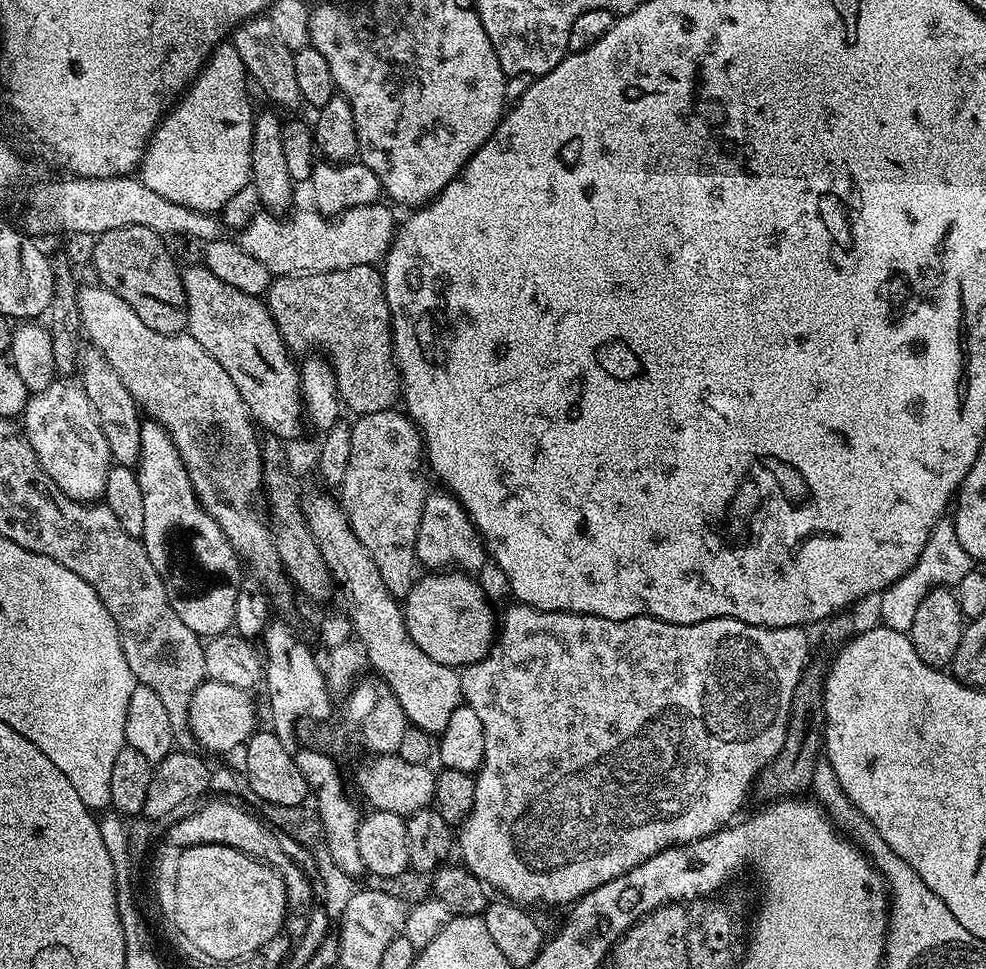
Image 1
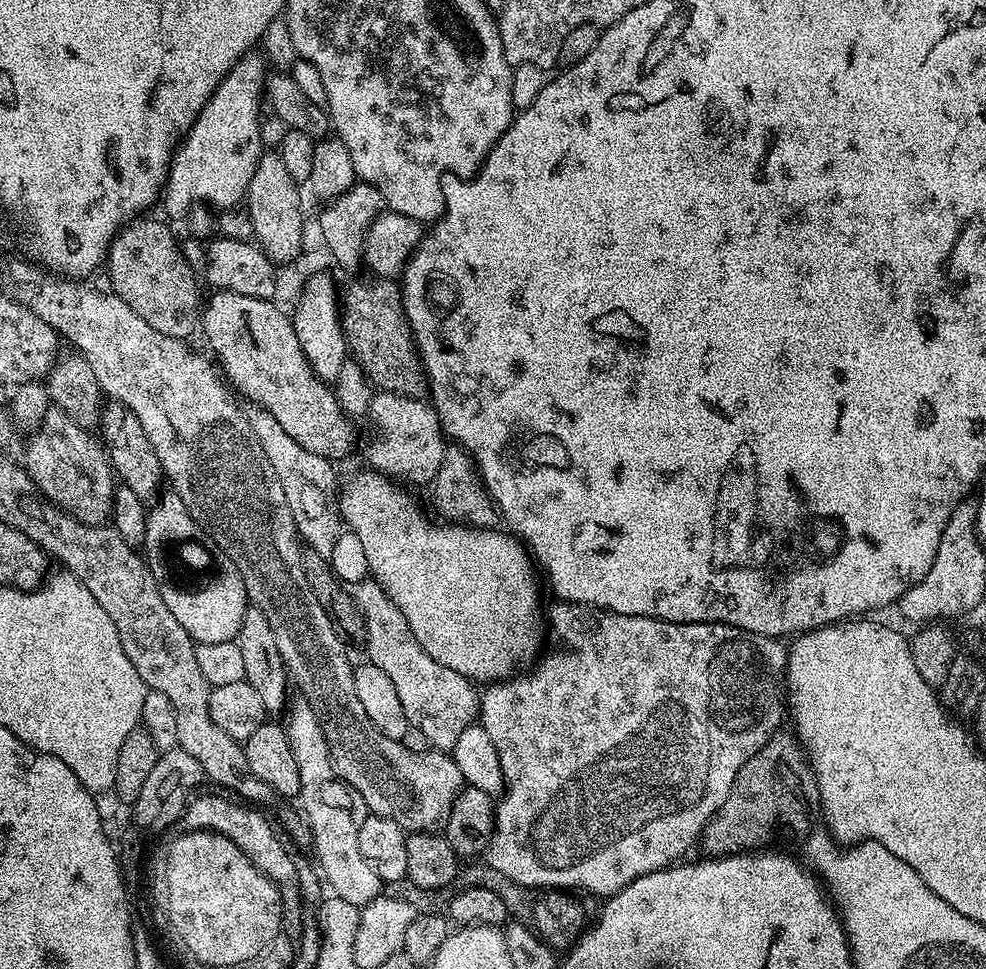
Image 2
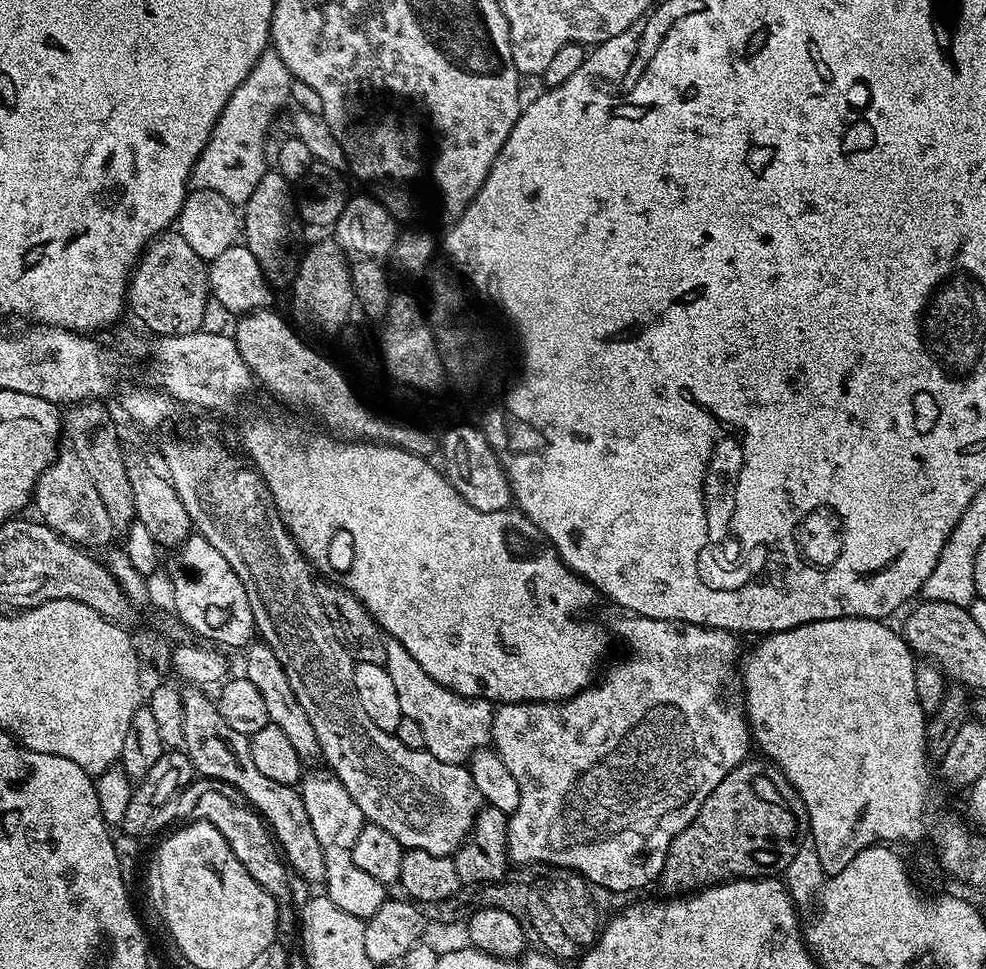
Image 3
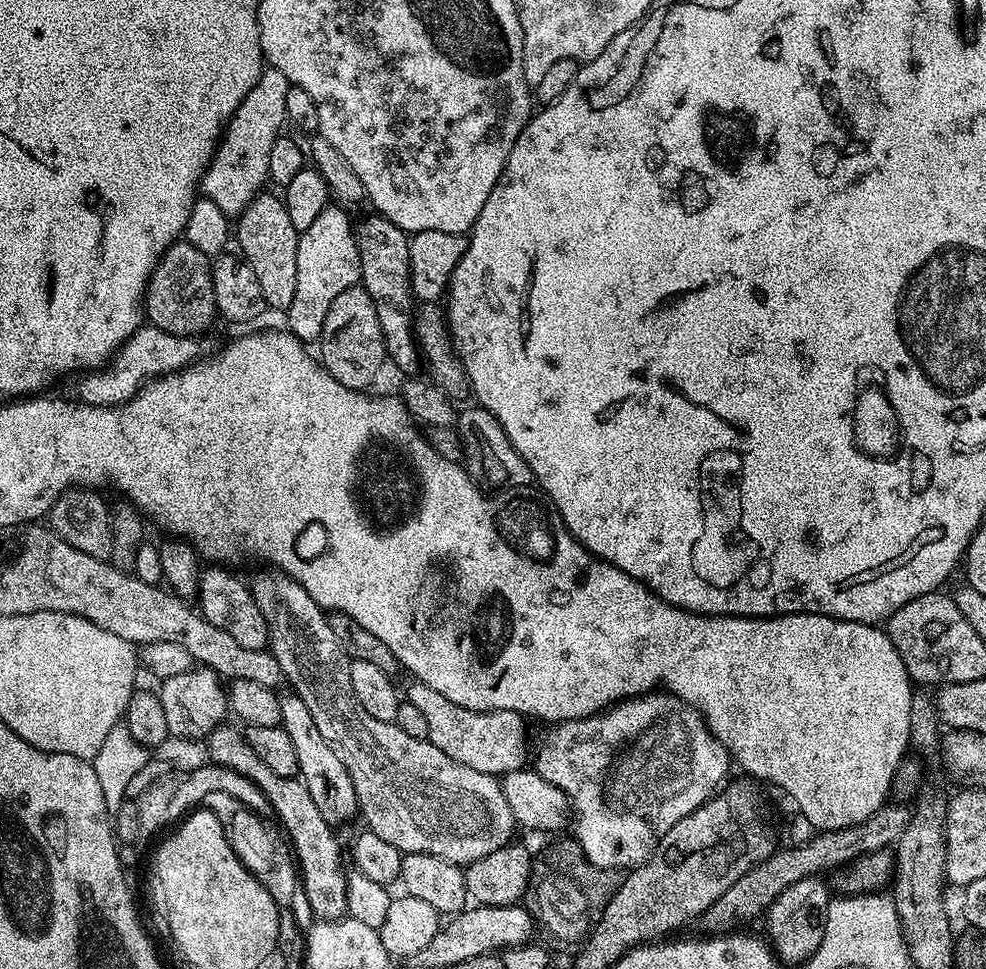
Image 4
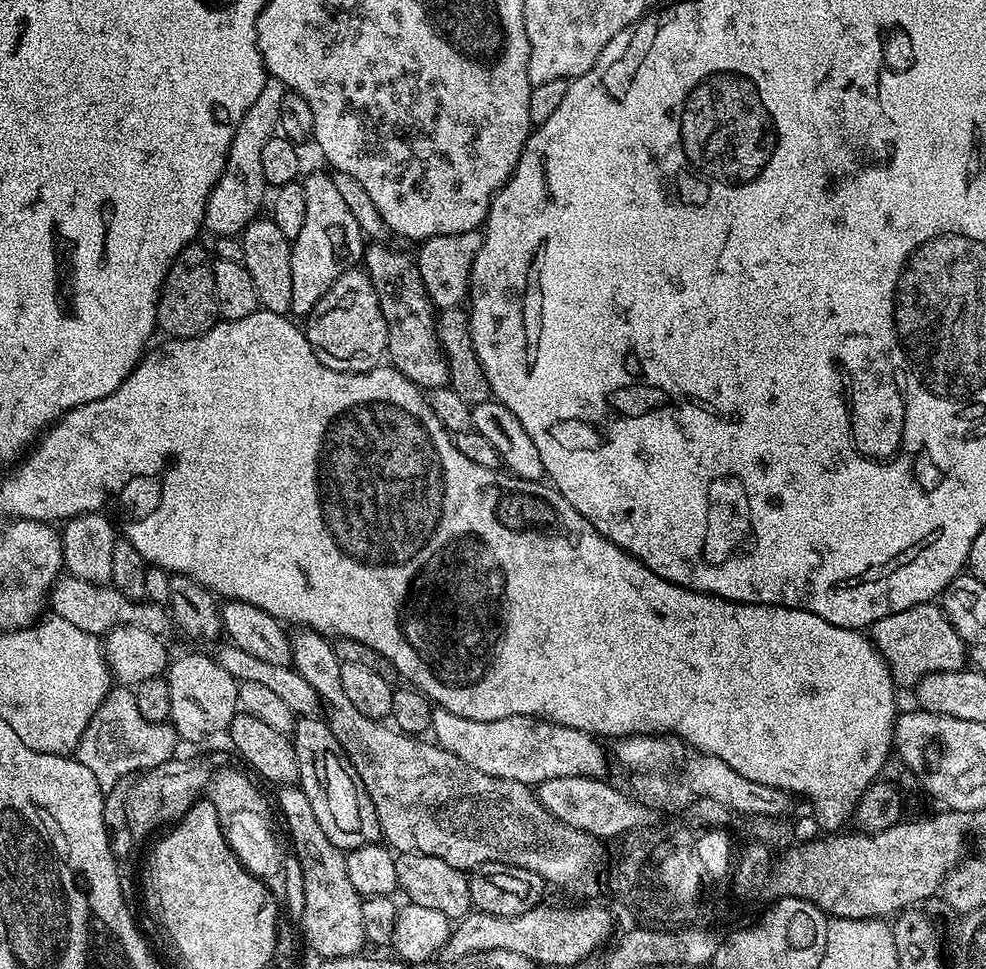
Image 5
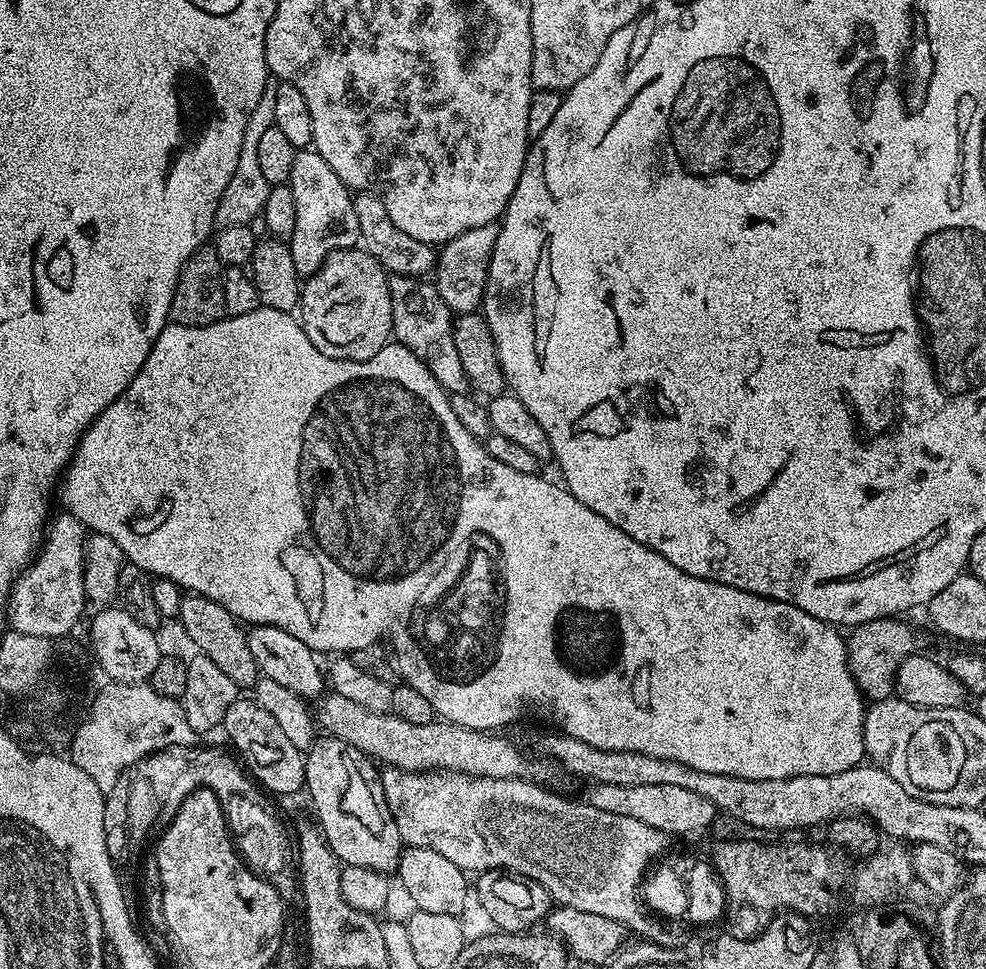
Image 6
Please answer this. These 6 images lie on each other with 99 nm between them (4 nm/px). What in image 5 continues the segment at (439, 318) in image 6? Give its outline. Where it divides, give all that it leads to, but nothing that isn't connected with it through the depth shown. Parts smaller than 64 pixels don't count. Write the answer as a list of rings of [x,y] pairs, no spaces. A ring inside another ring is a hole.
[[[384,242],[369,243],[365,247],[362,261],[363,271],[374,282],[374,290],[386,318],[387,359],[391,367],[398,369],[404,376],[409,376],[419,388],[447,388],[450,370],[436,333],[438,309],[426,294],[415,259],[396,248],[387,248],[388,246]]]

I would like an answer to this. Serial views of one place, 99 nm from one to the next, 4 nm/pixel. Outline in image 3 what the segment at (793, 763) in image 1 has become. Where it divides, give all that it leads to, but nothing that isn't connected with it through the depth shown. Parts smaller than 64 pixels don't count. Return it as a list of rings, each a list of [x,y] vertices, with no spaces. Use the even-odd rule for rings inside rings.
[[[749,758],[738,765],[702,802],[702,810],[674,842],[670,842],[664,870],[660,873],[659,883],[664,884],[668,894],[692,894],[701,888],[714,884],[723,884],[729,880],[747,880],[749,878],[768,878],[773,874],[787,873],[794,854],[805,847],[808,831],[808,811],[794,786],[782,774],[779,768],[767,758]]]

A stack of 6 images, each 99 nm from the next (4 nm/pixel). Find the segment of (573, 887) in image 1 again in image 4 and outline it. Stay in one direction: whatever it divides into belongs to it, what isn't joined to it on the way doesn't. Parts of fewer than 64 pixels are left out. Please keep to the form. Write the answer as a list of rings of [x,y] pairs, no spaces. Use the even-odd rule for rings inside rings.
[[[663,690],[621,700],[594,716],[561,720],[545,728],[544,738],[534,748],[534,770],[568,795],[574,824],[576,820],[575,840],[596,867],[631,870],[651,860],[666,830],[712,799],[725,783],[730,765],[727,750],[708,729],[700,711]]]

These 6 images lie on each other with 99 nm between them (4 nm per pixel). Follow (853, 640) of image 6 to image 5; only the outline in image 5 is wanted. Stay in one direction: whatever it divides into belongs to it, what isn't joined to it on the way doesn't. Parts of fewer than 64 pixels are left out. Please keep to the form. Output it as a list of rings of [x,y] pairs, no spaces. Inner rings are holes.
[[[936,602],[910,606],[910,610],[874,622],[870,626],[870,639],[888,663],[893,681],[900,686],[914,686],[926,674],[958,672],[966,664],[964,639],[950,626],[950,618],[946,618],[943,608]]]

